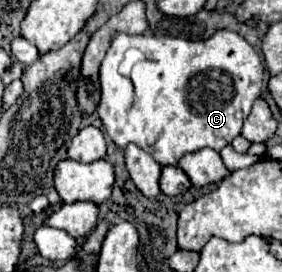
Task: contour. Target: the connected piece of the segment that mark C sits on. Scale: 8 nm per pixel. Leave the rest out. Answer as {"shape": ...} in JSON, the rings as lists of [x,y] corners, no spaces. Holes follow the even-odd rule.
{"shape":[[[216,30],[216,34],[212,34],[210,38],[197,42],[172,36],[118,34],[100,68],[102,98],[96,112],[116,146],[126,148],[128,144],[136,144],[138,148],[146,150],[158,164],[176,164],[184,154],[196,152],[200,148],[208,146],[220,152],[224,146],[228,146],[240,134],[244,118],[250,114],[254,100],[260,96],[262,78],[264,66],[260,56],[240,34],[232,30]],[[130,48],[140,50],[144,58],[156,62],[156,110],[134,110],[134,98],[130,104],[122,104],[122,80],[132,78],[120,72],[120,62],[124,60],[126,50]]]}

